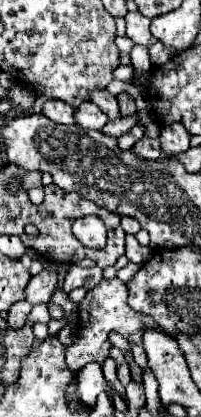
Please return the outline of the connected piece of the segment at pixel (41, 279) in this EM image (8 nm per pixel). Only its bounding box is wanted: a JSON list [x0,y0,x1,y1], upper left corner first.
[24,270,58,306]

